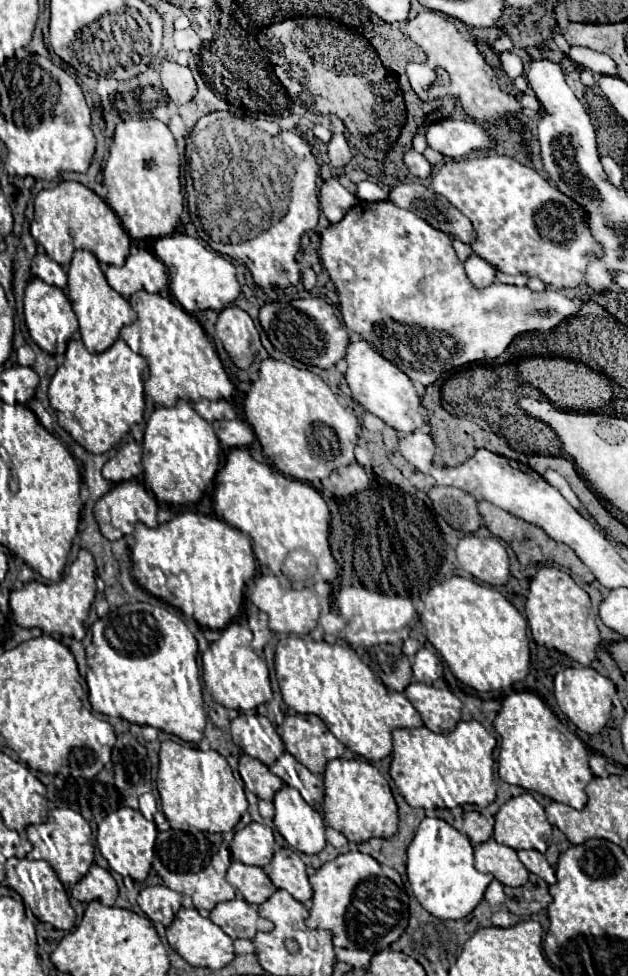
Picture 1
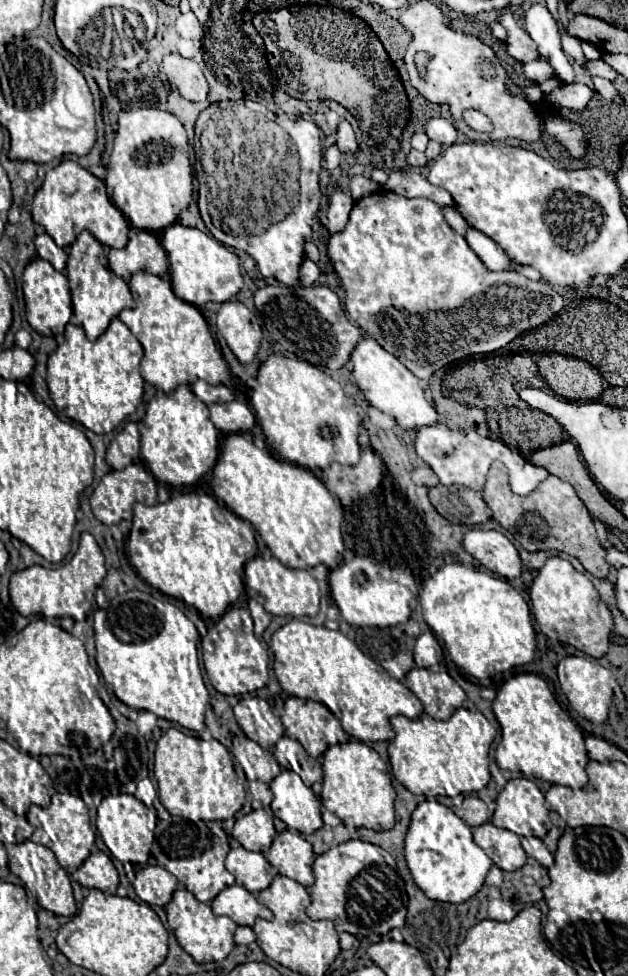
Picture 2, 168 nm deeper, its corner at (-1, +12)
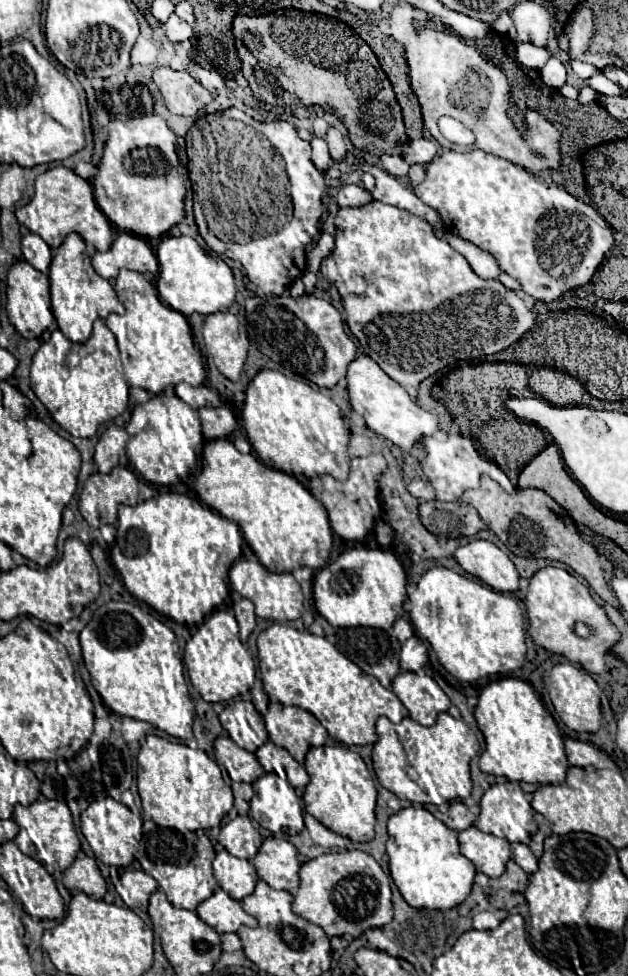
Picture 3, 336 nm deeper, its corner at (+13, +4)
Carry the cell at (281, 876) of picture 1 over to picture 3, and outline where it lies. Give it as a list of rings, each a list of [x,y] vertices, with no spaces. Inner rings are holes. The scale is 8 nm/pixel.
[[[274,836],[266,838],[258,854],[254,856],[252,864],[258,876],[274,890],[286,890],[290,894],[298,892],[300,862],[298,862],[298,850],[290,842],[278,840]]]

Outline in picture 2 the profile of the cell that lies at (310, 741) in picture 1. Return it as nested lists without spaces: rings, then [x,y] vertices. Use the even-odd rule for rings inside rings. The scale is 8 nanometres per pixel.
[[[290,696],[286,700],[286,704],[284,704],[282,724],[286,728],[286,736],[298,740],[312,758],[320,758],[328,746],[353,739],[342,729],[339,720],[334,714],[324,704],[314,702],[314,700],[302,700],[302,698]]]

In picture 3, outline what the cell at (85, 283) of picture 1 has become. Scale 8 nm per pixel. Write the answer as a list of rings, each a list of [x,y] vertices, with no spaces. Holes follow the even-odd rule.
[[[68,234],[62,246],[54,252],[50,264],[50,296],[52,296],[52,312],[60,332],[72,342],[86,342],[92,332],[92,324],[96,318],[106,318],[116,312],[122,314],[124,306],[116,298],[112,284],[100,278],[86,254],[86,244],[78,234]]]

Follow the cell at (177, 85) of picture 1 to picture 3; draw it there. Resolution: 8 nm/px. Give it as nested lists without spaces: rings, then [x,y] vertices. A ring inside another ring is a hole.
[[[156,68],[154,82],[172,114],[180,116],[196,116],[200,108],[212,102],[210,92],[200,86],[186,70],[172,68]]]

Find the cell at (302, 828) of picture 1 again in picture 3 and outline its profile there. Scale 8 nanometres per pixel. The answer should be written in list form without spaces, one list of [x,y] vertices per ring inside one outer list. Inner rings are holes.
[[[264,774],[253,789],[250,809],[254,816],[268,818],[265,828],[278,836],[294,836],[304,830],[302,802],[288,780],[278,774]]]

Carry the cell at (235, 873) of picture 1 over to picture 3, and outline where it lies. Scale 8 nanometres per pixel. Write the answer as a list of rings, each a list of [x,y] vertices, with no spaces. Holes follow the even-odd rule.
[[[222,850],[216,854],[212,868],[214,868],[214,878],[218,880],[220,888],[226,894],[234,896],[234,900],[242,900],[254,892],[258,876],[256,876],[254,866],[248,860],[236,858],[228,854],[226,850]]]

